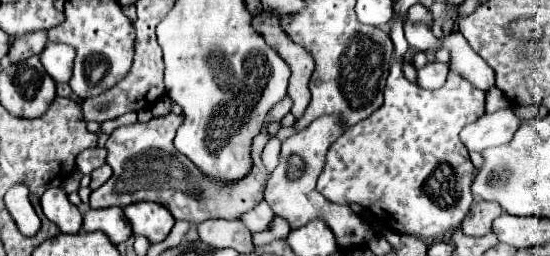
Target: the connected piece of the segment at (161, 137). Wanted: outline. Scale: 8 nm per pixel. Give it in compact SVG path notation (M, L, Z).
M169 113L165 117L153 117L149 123L133 123L115 129L107 139L107 163L113 169L113 175L105 185L91 193L91 209L103 207L125 207L139 201L155 201L165 205L175 219L201 223L205 219L223 217L235 219L263 201L263 187L267 183L267 171L261 163L261 151L269 141L267 131L261 131L251 143L251 171L235 181L217 181L207 179L191 159L181 155L175 145L173 137L179 125L183 123L183 115Z

